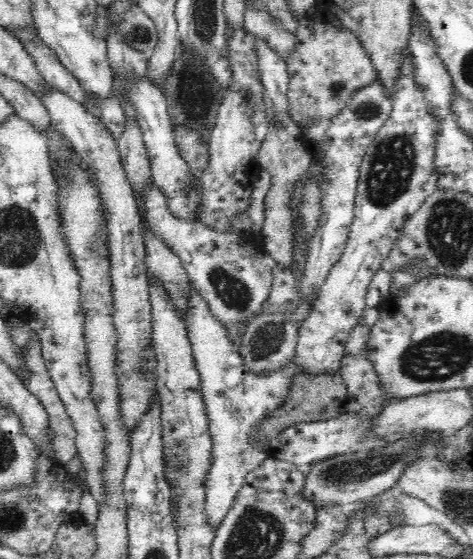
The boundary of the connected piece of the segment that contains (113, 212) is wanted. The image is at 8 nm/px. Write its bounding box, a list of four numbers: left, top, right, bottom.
[34,86,157,434]

